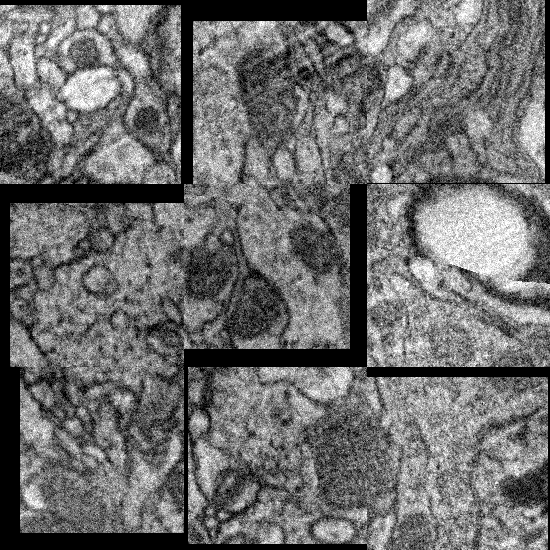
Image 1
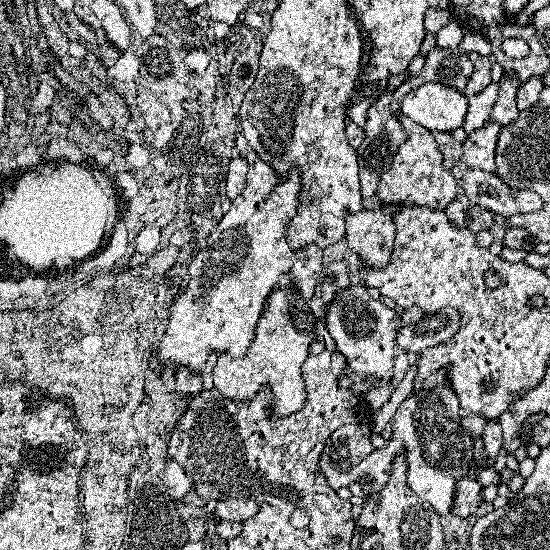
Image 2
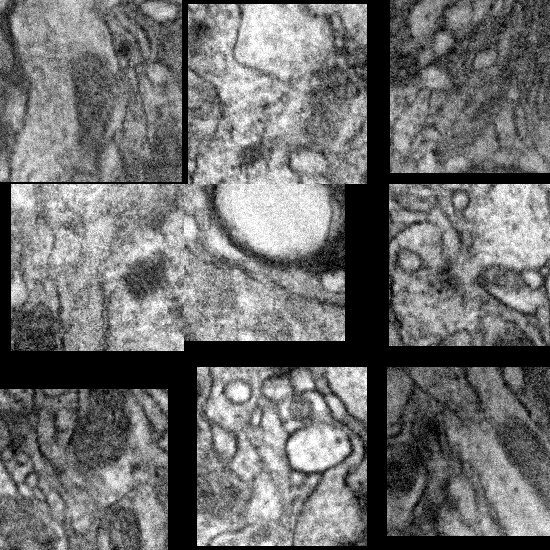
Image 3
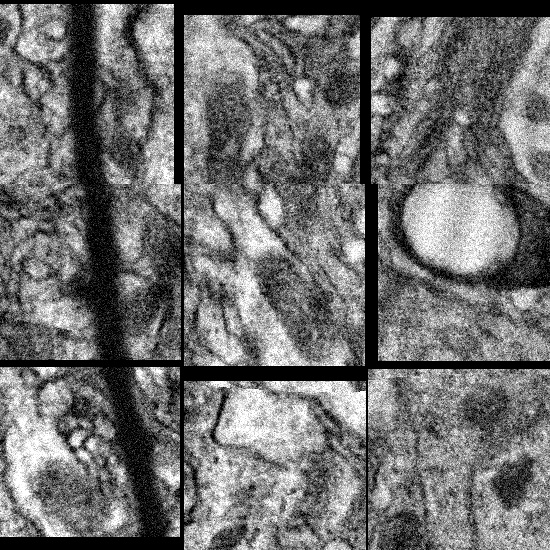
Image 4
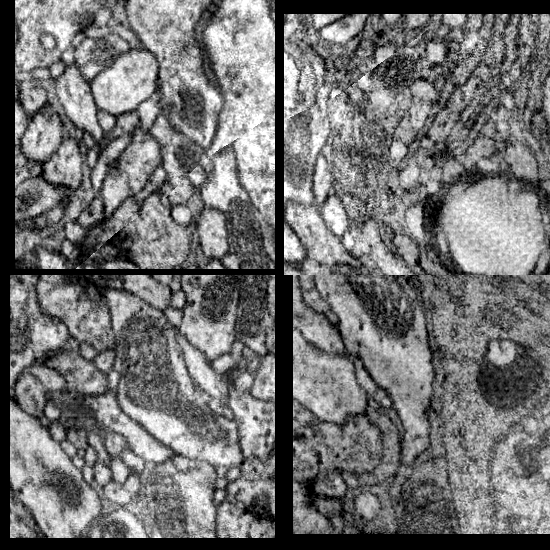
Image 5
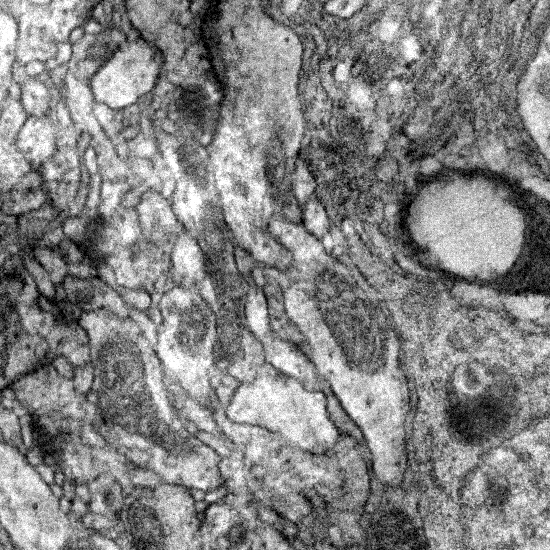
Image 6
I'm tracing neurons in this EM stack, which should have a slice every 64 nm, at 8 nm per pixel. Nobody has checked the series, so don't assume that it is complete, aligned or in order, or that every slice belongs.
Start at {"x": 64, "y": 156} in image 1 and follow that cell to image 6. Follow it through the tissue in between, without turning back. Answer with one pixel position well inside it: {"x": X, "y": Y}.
{"x": 29, "y": 194}

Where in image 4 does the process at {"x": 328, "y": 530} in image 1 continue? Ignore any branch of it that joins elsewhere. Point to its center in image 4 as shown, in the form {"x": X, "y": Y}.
{"x": 294, "y": 538}

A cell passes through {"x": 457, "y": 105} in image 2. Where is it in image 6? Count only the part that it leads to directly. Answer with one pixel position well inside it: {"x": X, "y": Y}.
{"x": 133, "y": 72}

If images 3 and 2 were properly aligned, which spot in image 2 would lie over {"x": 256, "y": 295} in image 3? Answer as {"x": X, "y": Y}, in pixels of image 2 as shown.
{"x": 82, "y": 301}

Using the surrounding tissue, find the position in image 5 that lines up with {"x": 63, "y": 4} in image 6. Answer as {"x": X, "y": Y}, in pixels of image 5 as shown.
{"x": 64, "y": 9}

